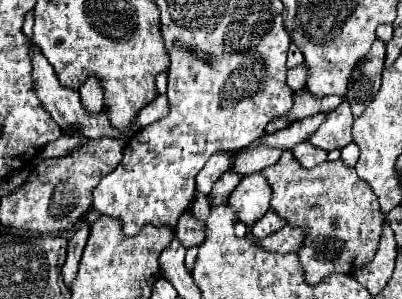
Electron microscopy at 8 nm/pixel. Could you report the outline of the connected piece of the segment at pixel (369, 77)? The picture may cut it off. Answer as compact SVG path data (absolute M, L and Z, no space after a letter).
M375 40L369 54L363 56L355 64L353 74L349 78L347 94L345 94L345 100L351 104L351 111L355 118L359 118L363 114L363 110L369 106L369 102L371 102L371 98L361 98L361 94L375 98L375 94L377 94L377 90L381 86L384 62L385 44L381 40Z

